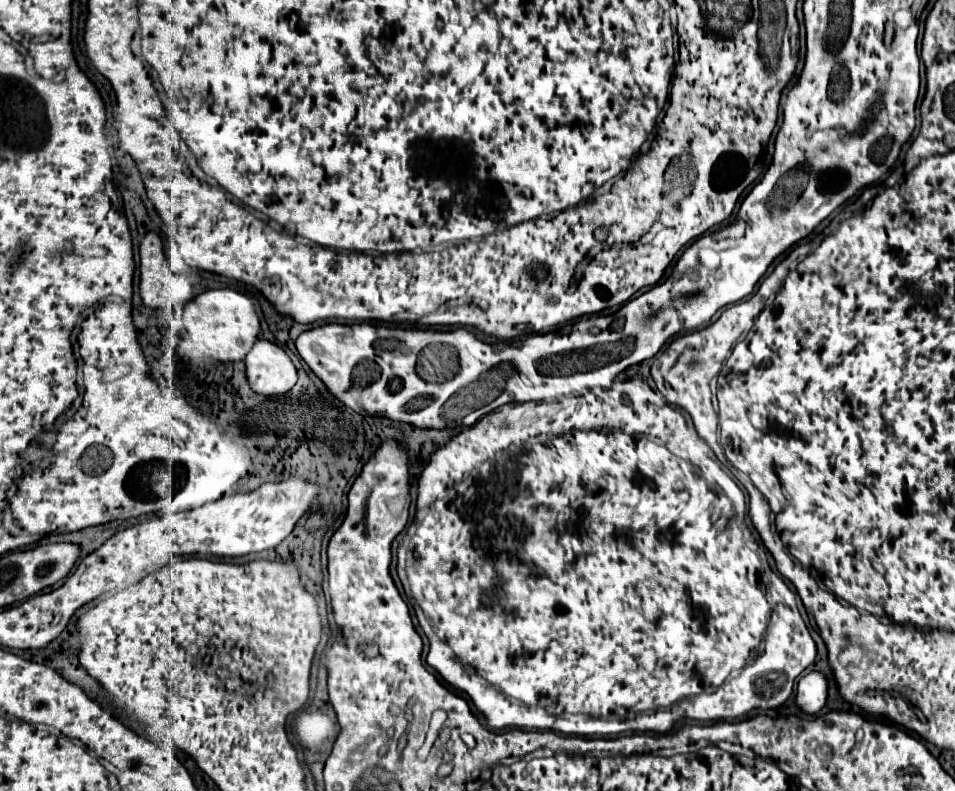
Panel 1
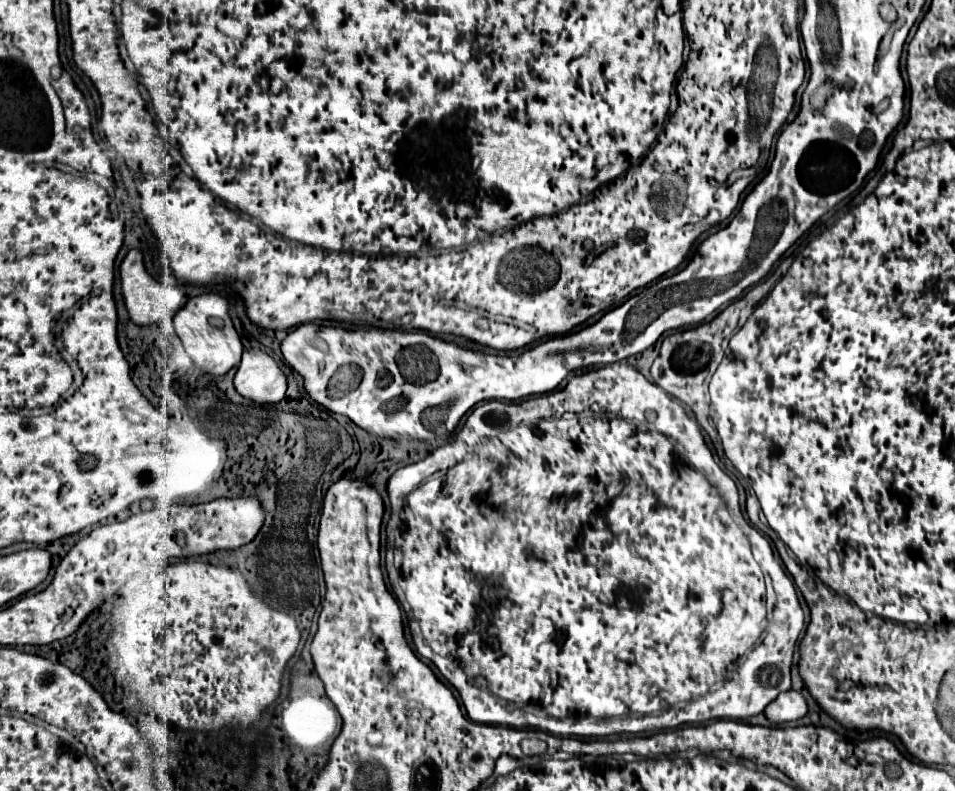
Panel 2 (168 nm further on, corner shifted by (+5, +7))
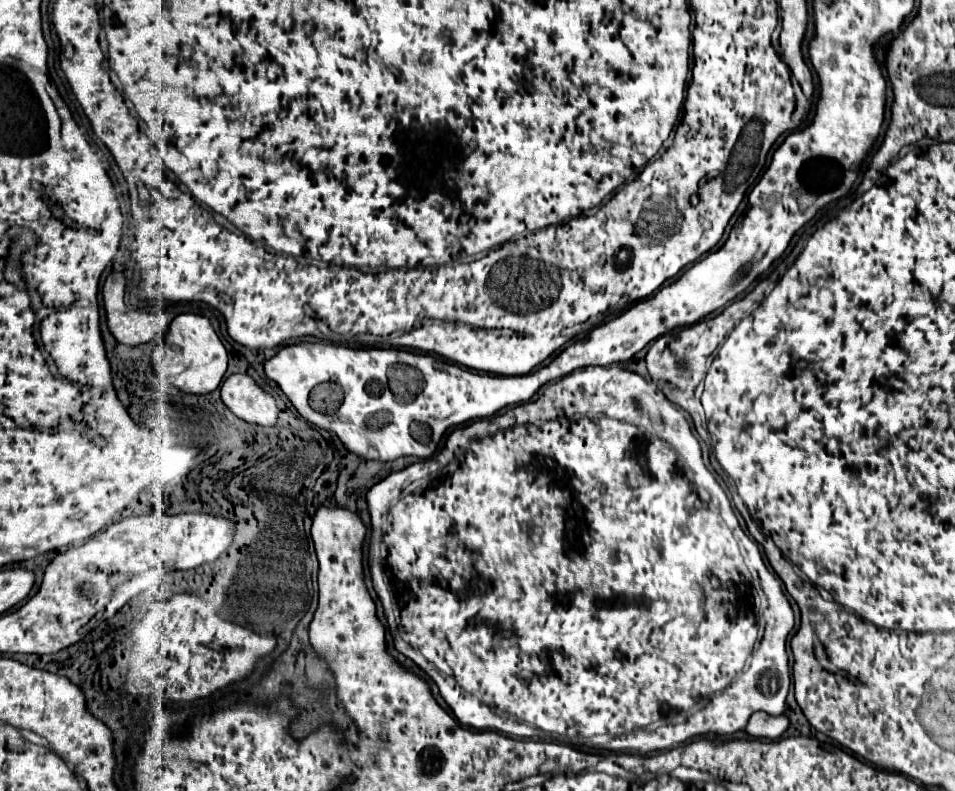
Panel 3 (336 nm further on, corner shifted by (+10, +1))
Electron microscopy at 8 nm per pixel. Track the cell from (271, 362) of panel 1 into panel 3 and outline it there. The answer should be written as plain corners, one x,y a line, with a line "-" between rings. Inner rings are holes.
233,374
221,384
223,404
241,420
257,426
275,426
277,404
247,374

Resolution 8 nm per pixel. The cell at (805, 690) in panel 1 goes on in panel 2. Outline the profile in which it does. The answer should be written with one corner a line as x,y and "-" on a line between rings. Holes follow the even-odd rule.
786,690
782,692
776,702
770,702
770,706
766,706
764,714
772,724
782,724
782,722
794,722
798,718
802,718
808,712
808,702
806,698
796,692
796,690

